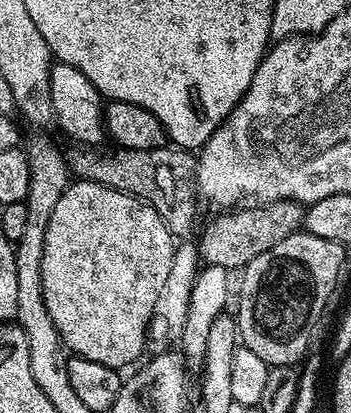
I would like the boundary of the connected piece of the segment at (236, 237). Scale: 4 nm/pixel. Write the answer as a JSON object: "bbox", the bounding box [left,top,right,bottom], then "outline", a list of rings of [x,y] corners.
{"bbox":[200,201,306,271],"outline":[[[276,201],[270,205],[254,204],[252,207],[218,212],[217,218],[201,233],[200,260],[205,265],[218,265],[230,271],[244,270],[255,255],[263,255],[263,251],[275,247],[275,243],[298,232],[305,224],[305,211],[306,206],[298,201]]]}

